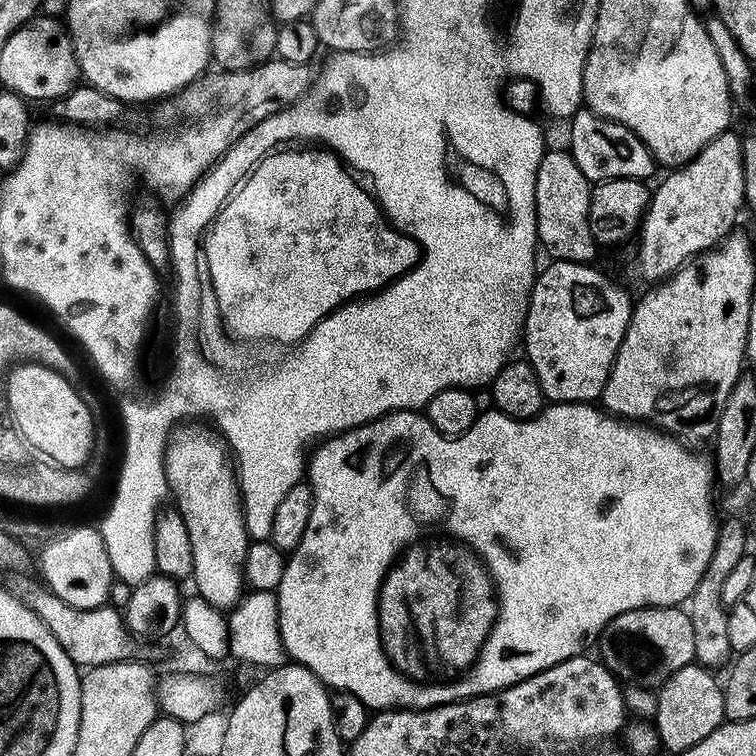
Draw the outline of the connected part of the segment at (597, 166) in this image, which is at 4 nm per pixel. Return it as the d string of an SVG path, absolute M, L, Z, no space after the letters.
M582 106L570 117L568 128L568 144L574 162L578 162L578 170L586 174L589 182L613 180L614 178L630 178L631 180L651 181L651 176L658 171L656 159L651 150L626 126L613 120L594 114L587 106Z

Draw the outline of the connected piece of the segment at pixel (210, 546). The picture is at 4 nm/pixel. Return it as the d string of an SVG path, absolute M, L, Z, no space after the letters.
M188 422L183 426L176 426L171 429L170 435L168 437L168 443L164 445L164 473L168 479L168 490L171 496L171 499L176 499L174 501L174 507L180 516L186 522L186 530L190 534L190 546L194 550L194 570L191 574L191 579L196 580L196 588L200 591L200 596L205 605L211 606L216 610L228 610L240 600L242 596L242 591L245 587L244 583L244 559L246 558L246 550L248 549L250 543L250 537L248 534L248 528L244 524L244 510L242 507L242 501L240 499L240 481L238 479L238 473L234 467L233 457L230 455L230 449L223 439L219 440L214 433L211 432L208 428L199 428L199 423Z

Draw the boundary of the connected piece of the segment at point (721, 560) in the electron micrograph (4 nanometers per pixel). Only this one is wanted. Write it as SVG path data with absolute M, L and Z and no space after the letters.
M728 520L719 525L716 533L716 545L714 554L706 566L706 574L702 574L698 586L694 586L694 594L690 594L686 611L690 618L690 626L694 626L694 650L696 651L695 663L703 666L720 664L727 661L733 655L730 646L730 634L728 633L728 612L722 602L722 588L730 572L738 566L738 562L748 548L748 532L740 520Z

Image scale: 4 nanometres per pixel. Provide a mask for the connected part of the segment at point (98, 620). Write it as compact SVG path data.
M22 572L7 573L8 593L18 598L18 602L22 602L22 606L26 606L34 613L44 623L46 630L50 630L50 634L58 638L58 646L66 650L66 654L76 664L77 669L87 670L107 664L118 664L129 659L128 651L131 650L133 641L130 639L128 628L124 625L119 607L105 606L90 610L75 608L62 602L62 598L58 598L58 594L54 594L43 579L34 580L31 576Z

